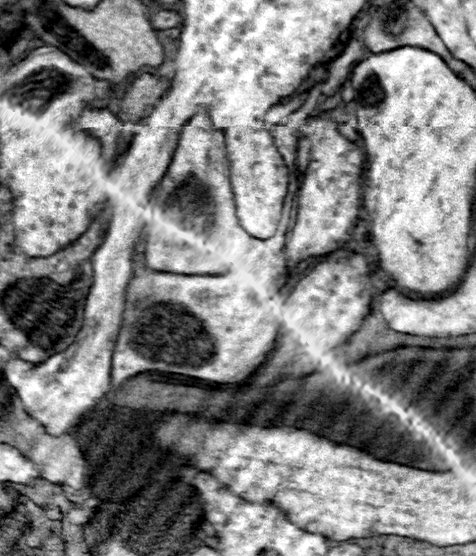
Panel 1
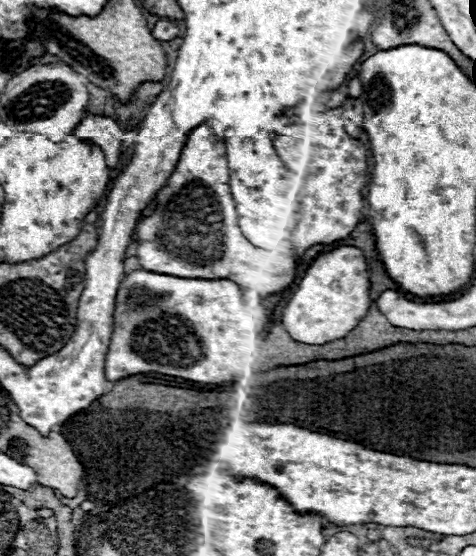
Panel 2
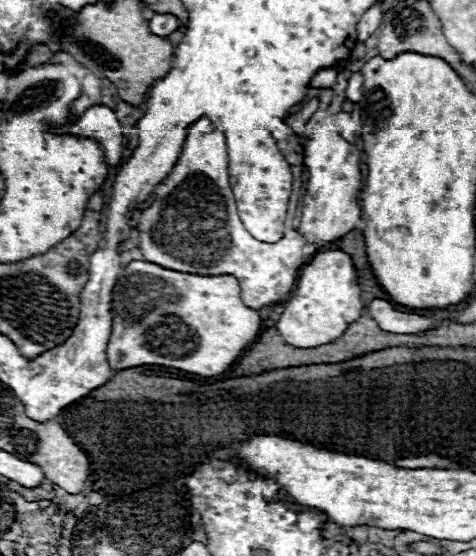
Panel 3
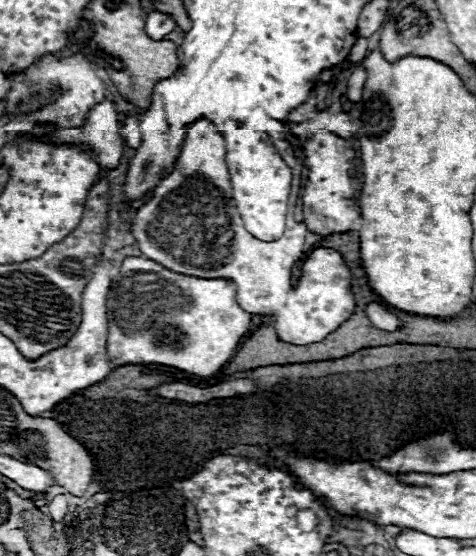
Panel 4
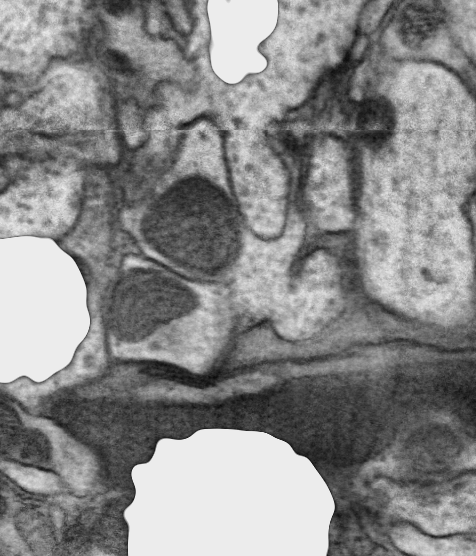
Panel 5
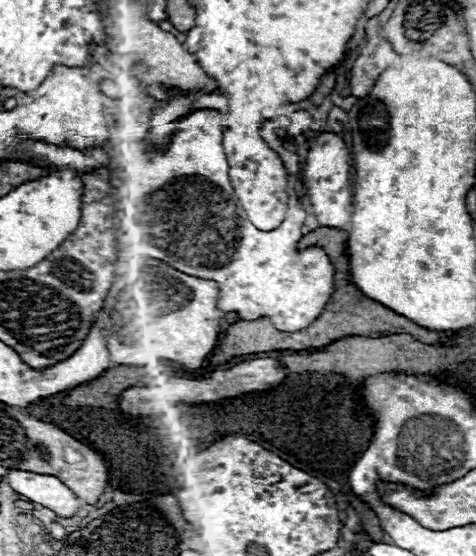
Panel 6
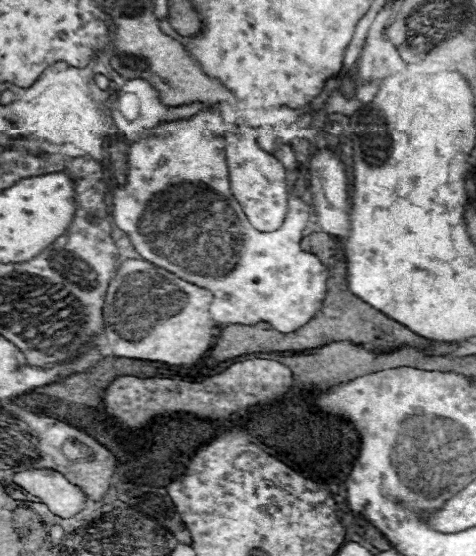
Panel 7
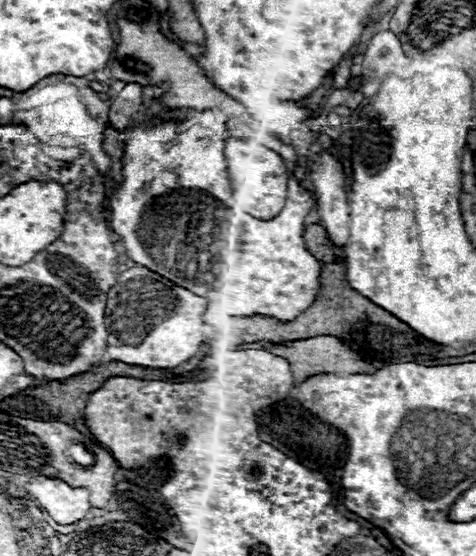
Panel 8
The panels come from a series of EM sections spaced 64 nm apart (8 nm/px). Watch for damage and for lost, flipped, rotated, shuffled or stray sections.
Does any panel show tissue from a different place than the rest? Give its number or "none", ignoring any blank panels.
none

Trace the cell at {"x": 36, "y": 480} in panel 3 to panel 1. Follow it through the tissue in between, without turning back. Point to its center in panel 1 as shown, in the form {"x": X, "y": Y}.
{"x": 1, "y": 462}

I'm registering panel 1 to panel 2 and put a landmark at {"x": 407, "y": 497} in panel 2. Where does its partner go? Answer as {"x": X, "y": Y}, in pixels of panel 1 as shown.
{"x": 410, "y": 506}

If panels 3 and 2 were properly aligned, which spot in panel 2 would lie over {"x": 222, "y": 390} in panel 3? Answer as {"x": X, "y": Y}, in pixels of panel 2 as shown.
{"x": 221, "y": 397}

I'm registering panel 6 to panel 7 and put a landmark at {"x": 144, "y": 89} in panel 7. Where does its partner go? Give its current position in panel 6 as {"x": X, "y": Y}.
{"x": 140, "y": 84}

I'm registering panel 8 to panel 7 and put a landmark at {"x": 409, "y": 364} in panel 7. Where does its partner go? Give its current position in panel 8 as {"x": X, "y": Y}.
{"x": 410, "y": 359}

